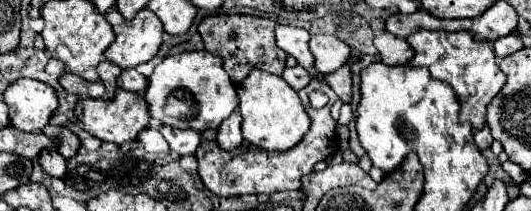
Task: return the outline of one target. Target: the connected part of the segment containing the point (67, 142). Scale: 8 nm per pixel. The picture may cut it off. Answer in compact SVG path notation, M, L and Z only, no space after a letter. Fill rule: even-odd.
M63 127L61 131L59 131L59 153L65 157L65 159L71 159L75 153L77 153L77 149L79 149L79 145L81 145L81 141L79 141L79 137L75 135L75 133L71 133L67 127Z

